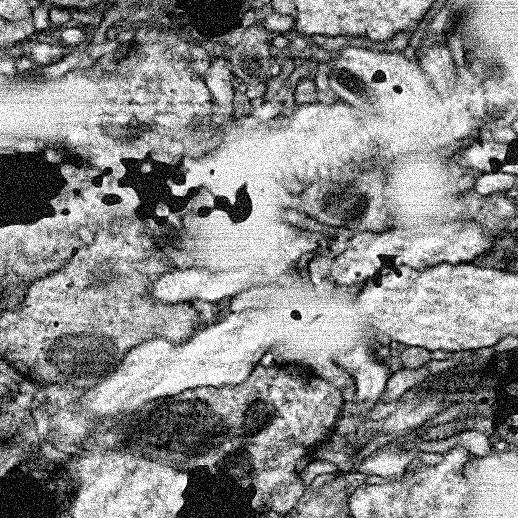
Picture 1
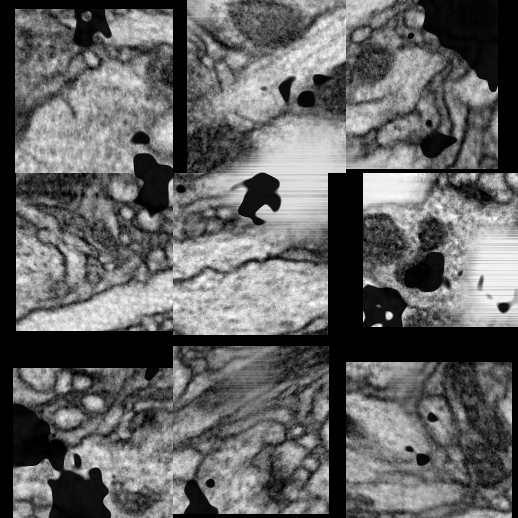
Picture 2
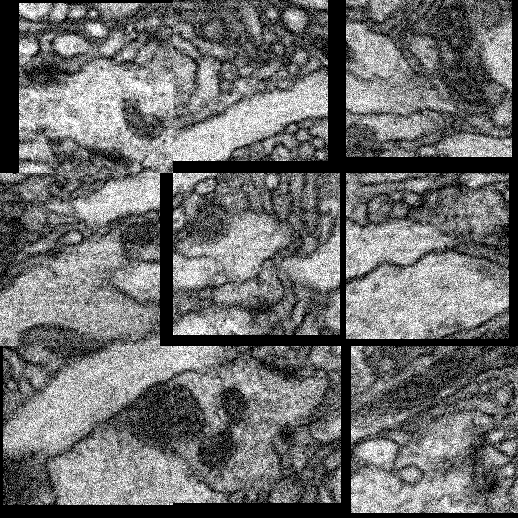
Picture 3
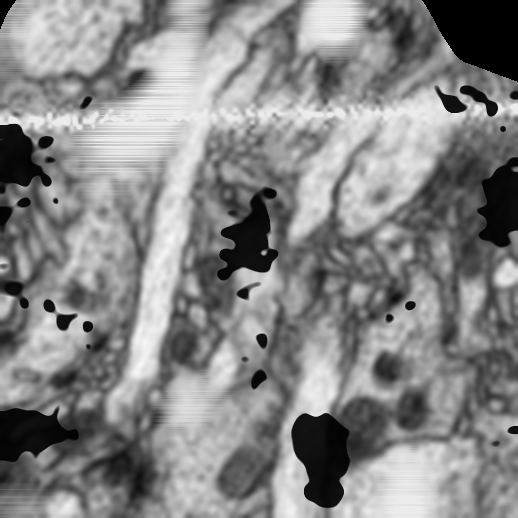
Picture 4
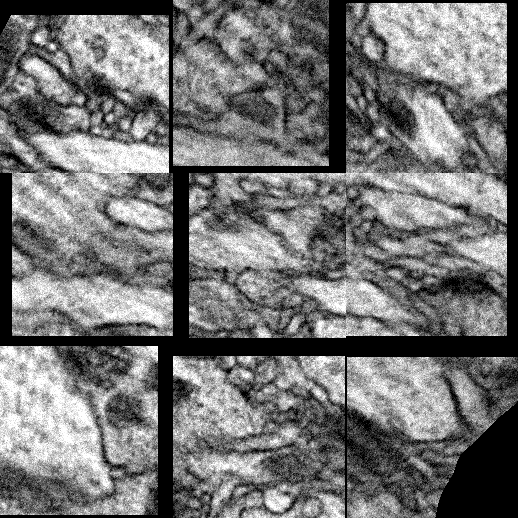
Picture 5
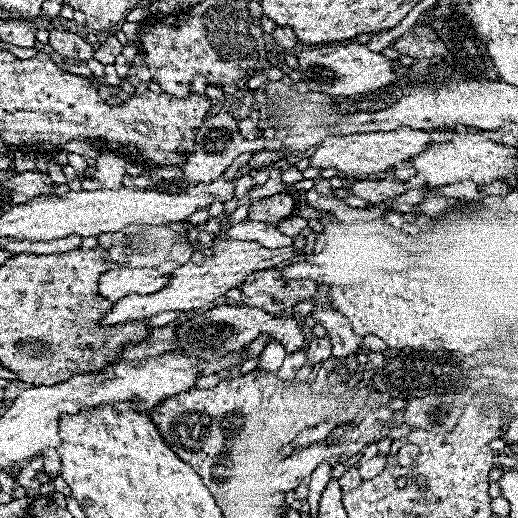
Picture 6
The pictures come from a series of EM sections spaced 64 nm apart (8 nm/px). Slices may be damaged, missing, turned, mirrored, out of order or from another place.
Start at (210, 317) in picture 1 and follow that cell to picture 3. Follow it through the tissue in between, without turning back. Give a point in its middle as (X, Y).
(181, 300)

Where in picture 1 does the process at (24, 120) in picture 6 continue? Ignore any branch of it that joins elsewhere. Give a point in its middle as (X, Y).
(154, 88)

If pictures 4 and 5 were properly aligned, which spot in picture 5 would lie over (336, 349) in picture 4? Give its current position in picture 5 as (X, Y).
(213, 323)

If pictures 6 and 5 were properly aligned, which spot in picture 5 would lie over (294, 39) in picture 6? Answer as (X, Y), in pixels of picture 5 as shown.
(382, 55)

